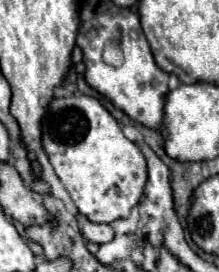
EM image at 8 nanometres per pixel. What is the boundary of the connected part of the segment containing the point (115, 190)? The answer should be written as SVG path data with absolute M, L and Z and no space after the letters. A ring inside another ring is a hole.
M80 93L72 97L52 97L46 109L46 119L42 119L42 147L56 175L64 183L72 201L76 203L78 211L94 223L112 223L116 219L128 217L130 209L138 205L144 197L144 187L148 181L146 159L138 145L124 137L116 119L102 107L102 103L96 97Z

